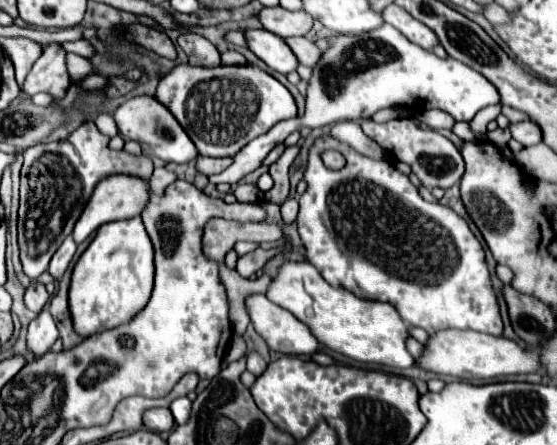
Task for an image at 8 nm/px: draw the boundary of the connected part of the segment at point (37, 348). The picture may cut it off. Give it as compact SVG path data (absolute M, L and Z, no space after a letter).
M45 307L37 319L29 323L29 333L27 333L27 347L33 351L35 357L41 357L51 349L51 345L57 341L59 331L55 325L53 315L49 313L49 307Z

